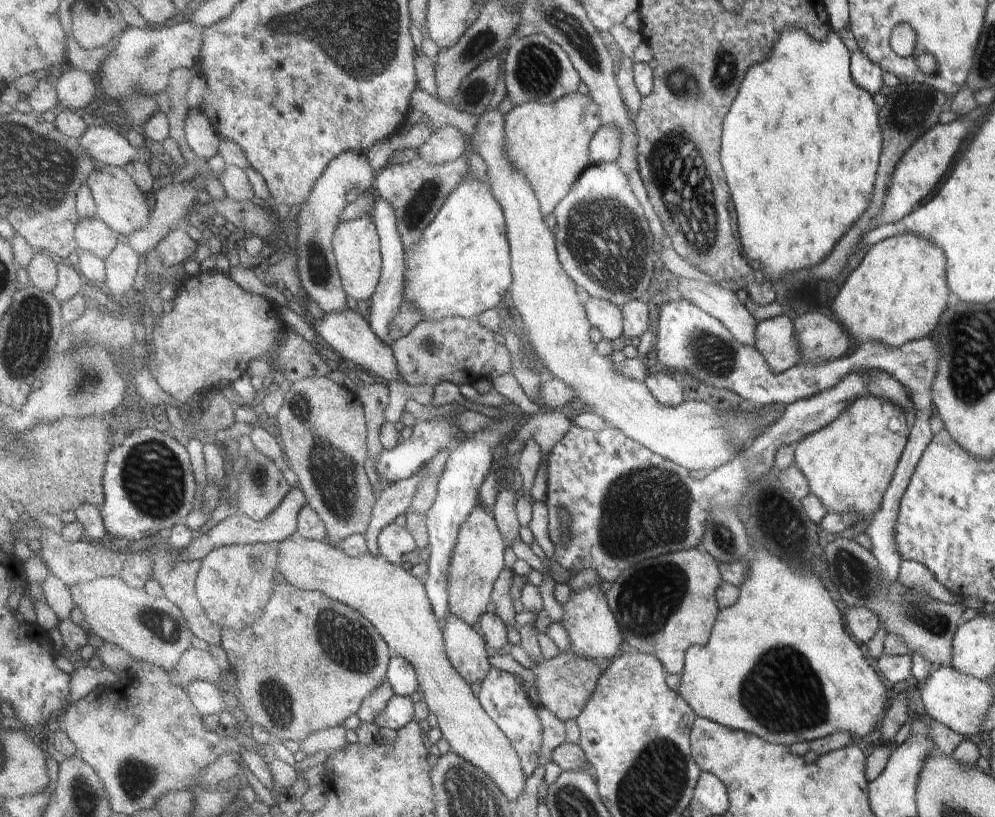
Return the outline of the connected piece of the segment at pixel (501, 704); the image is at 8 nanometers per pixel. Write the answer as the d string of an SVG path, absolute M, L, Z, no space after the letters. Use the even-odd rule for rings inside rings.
M492 668L488 678L482 682L478 694L482 707L490 714L497 726L510 738L522 758L522 767L526 776L531 776L540 765L541 751L543 746L543 729L539 716L538 703L526 685L519 683L513 673Z

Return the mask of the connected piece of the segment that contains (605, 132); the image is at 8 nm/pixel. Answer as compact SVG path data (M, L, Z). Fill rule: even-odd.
M602 125L590 144L593 164L618 161L622 153L622 134L616 126Z

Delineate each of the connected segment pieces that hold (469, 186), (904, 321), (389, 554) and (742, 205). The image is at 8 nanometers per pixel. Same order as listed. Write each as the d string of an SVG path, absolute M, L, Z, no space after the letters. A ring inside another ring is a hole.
M469 176L450 194L435 220L423 232L413 252L406 256L406 294L425 312L425 320L443 320L447 317L471 318L491 308L497 308L506 300L512 288L512 256L508 226L504 208L483 182Z
M901 228L901 232L899 234L869 245L869 249L865 256L863 256L860 264L847 276L841 289L839 289L838 293L835 295L830 306L832 312L831 317L840 324L840 327L845 333L851 335L851 338L853 338L855 342L868 343L873 341L880 342L881 344L891 348L899 348L899 346L906 342L931 337L935 328L938 326L940 314L945 310L947 296L951 293L947 288L945 280L945 261L945 257L943 256L942 250L939 250L939 247L933 246L928 240L925 240L916 234L907 233L903 228Z
M399 524L387 525L379 535L378 543L381 555L395 565L405 565L409 558L414 558L419 551L415 537Z
M801 29L782 30L768 59L747 69L734 99L735 106L730 106L731 114L727 114L727 122L723 122L723 170L727 170L727 186L731 200L735 202L735 214L739 214L739 234L743 234L744 257L748 258L749 265L754 266L757 276L755 280L763 282L765 279L771 283L778 281L783 275L809 269L820 263L851 224L865 212L881 152L878 108L872 96L851 80L850 54L837 33L831 30L823 42L813 40Z

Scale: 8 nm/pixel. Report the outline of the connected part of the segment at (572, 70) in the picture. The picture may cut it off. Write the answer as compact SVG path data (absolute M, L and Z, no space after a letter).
M543 33L514 40L504 60L506 94L513 108L527 103L550 105L571 93L577 93L582 78L567 51Z

